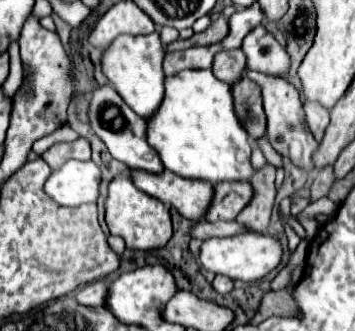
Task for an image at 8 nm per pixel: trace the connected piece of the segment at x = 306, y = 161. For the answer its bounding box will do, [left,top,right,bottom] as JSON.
[247,71,319,173]

